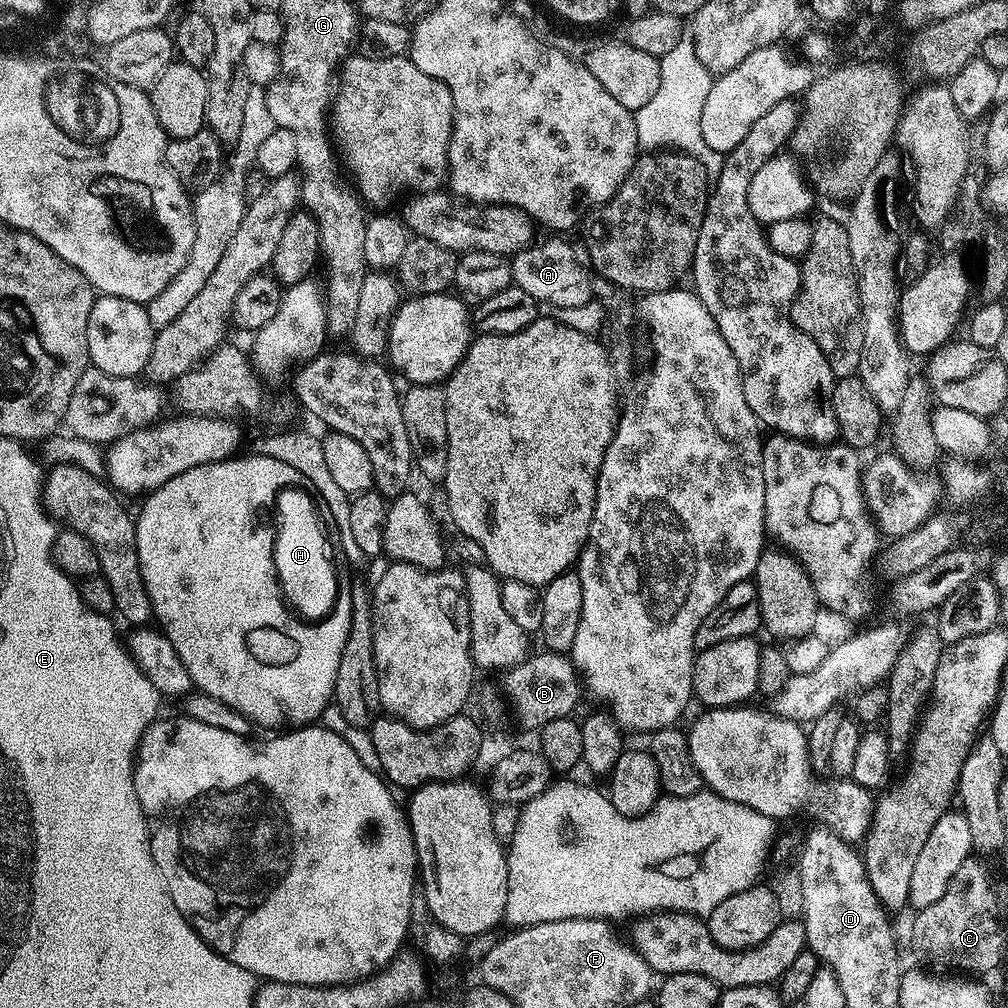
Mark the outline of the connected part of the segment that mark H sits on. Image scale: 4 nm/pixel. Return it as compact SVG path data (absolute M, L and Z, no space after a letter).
M298 486L281 489L274 505L276 523L275 566L285 601L307 619L323 619L336 600L338 574L326 554L326 540L320 528L315 499Z

